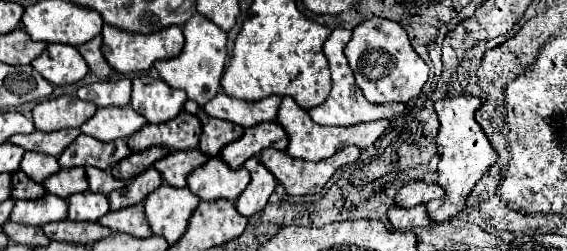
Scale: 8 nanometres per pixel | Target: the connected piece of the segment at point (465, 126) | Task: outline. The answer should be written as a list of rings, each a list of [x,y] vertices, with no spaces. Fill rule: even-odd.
[[[469,93],[459,95],[447,95],[445,99],[435,101],[435,111],[439,115],[439,133],[437,133],[437,147],[439,147],[439,185],[445,189],[445,197],[439,201],[427,203],[427,213],[433,223],[449,221],[453,215],[457,215],[465,207],[465,199],[475,187],[475,183],[483,177],[483,173],[497,161],[497,151],[491,147],[487,135],[475,121],[475,111],[481,107],[481,99]]]

